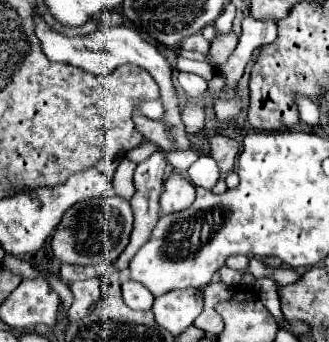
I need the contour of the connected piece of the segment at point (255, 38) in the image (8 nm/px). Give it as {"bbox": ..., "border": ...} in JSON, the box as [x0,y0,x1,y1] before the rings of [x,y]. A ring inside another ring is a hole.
{"bbox":[219,16,277,86],"border":[[[247,16],[243,20],[243,34],[239,38],[235,52],[229,56],[229,62],[225,62],[219,68],[227,76],[227,84],[235,86],[245,70],[245,64],[251,60],[251,54],[263,44],[273,44],[275,38],[277,38],[277,20],[255,20]]]}

